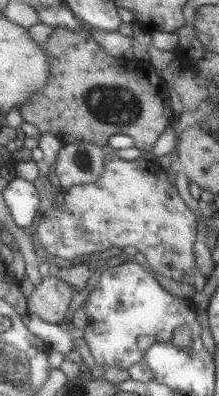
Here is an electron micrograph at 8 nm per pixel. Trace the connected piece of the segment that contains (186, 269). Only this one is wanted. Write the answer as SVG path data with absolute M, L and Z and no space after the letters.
M110 151L104 158L104 168L100 178L90 184L75 185L64 200L58 201L56 206L40 218L35 235L46 253L64 260L80 256L90 258L110 247L120 249L134 247L138 253L144 255L146 262L156 273L176 282L182 282L184 278L182 275L193 278L193 271L196 269L193 254L196 227L194 214L184 204L176 188L170 184L168 174L158 162L144 157L124 160Z

